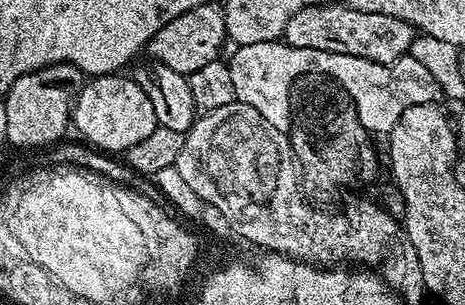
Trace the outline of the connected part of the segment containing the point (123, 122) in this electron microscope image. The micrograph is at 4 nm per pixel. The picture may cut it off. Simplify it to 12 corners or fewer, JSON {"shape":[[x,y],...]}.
{"shape":[[124,73],[76,91],[72,125],[89,146],[124,152],[158,126]]}

